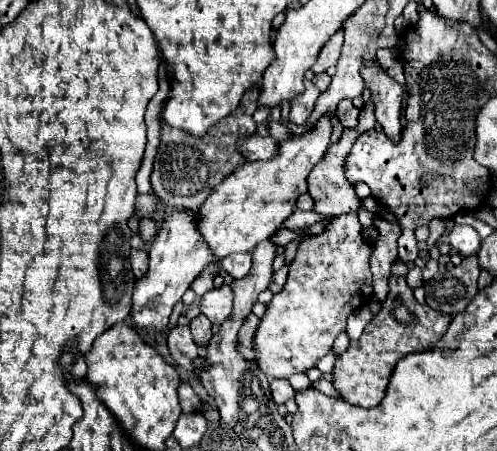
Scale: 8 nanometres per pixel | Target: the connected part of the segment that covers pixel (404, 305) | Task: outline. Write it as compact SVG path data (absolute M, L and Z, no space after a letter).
M391 274L389 294L387 300L381 304L381 310L375 314L371 324L367 324L361 338L351 340L349 348L335 360L335 368L333 368L335 390L349 404L361 408L377 406L385 396L391 370L395 368L397 360L411 352L433 348L445 336L449 322L451 322L449 314L441 314L425 304L419 304L413 298L413 290L407 286L405 276Z

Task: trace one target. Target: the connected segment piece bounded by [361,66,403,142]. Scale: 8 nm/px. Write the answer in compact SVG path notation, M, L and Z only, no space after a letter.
M367 66L361 70L363 80L367 82L373 104L375 104L375 118L383 126L383 132L393 140L401 140L401 94L403 86L397 84L393 78L385 74L385 70L377 70Z

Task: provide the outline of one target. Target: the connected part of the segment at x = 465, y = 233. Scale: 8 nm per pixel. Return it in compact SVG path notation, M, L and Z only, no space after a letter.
M455 224L453 230L449 232L449 242L461 256L473 256L473 254L479 252L481 236L471 226Z

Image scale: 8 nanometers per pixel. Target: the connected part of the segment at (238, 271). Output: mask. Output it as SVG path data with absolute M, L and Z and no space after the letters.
M233 254L221 260L221 264L223 264L223 270L233 278L243 278L251 270L251 254Z

